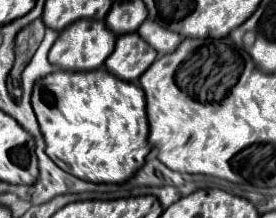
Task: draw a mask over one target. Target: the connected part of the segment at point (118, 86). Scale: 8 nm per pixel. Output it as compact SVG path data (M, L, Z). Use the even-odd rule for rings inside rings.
M104 68L90 72L56 70L40 78L34 84L32 108L46 142L46 154L50 154L52 162L58 162L58 168L76 178L106 184L124 182L144 164L144 158L150 152L148 122L144 112L146 100L142 88L134 82L122 82L120 78L114 78L114 74Z

